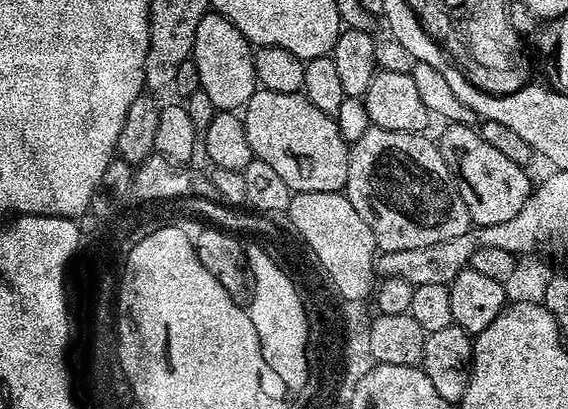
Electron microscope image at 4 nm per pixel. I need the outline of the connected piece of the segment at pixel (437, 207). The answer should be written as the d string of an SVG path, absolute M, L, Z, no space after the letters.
M371 126L357 141L350 144L348 153L348 181L344 187L344 192L348 197L350 206L354 206L354 210L358 210L358 214L362 217L362 222L366 222L366 226L370 226L370 230L376 239L377 249L381 253L398 250L411 250L418 247L433 246L434 243L449 241L473 227L472 219L468 213L468 207L463 198L458 194L456 189L456 179L450 174L450 170L446 166L446 162L442 158L440 149L435 139L427 140L427 135L419 132L403 132L402 130L382 130L375 126Z

